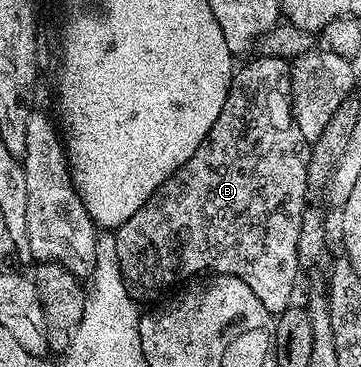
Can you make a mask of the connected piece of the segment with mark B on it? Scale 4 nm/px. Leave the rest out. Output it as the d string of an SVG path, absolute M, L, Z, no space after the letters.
M258 55L255 61L250 61L247 65L239 64L234 70L233 79L230 80L228 95L224 99L224 107L220 111L220 119L216 119L216 123L212 123L212 131L208 131L208 135L202 140L200 147L192 155L192 159L188 159L188 163L181 165L151 195L148 203L144 203L144 207L140 207L140 211L136 211L136 215L132 215L132 219L125 221L114 233L114 246L122 278L126 284L126 290L133 295L135 301L145 303L149 297L164 292L169 285L177 286L195 275L223 273L248 283L248 287L252 287L252 291L256 291L260 303L264 303L264 307L268 307L270 313L277 315L284 312L285 309L291 308L293 301L290 300L294 297L294 284L297 283L298 272L300 272L298 240L302 230L302 215L308 208L306 180L308 179L311 142L306 141L304 135L300 135L300 127L294 118L294 110L290 108L290 66L289 60L267 55Z

